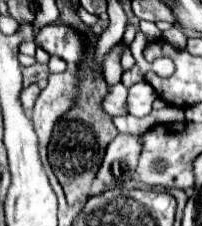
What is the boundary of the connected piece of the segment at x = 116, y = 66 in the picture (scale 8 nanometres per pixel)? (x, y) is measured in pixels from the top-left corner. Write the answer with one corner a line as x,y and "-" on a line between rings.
121,40
121,42
117,42
117,44
105,54
105,58
103,58
103,74
105,74
105,80
107,80
109,86
111,86
111,84
117,84
117,82
121,80
123,68
121,68
119,60
121,60
121,52
123,52
125,48
127,48
127,44

